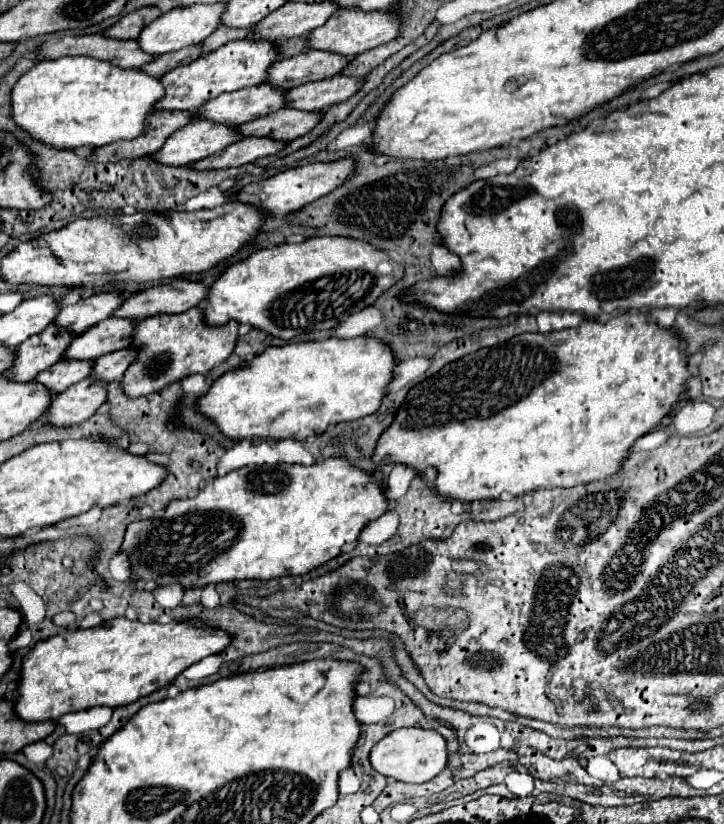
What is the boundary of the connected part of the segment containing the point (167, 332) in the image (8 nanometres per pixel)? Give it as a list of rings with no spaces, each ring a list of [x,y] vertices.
[[[190,308],[182,314],[158,314],[144,318],[136,324],[132,342],[128,346],[136,350],[136,360],[124,372],[120,386],[126,396],[140,398],[158,392],[190,374],[206,374],[232,354],[236,336],[236,322],[228,322],[224,326],[206,326],[200,308]]]

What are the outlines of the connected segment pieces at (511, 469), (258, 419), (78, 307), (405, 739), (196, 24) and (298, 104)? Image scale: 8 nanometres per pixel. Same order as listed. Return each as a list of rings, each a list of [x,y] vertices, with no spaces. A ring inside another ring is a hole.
[[[644,312],[636,314],[618,314],[612,316],[608,322],[600,324],[596,320],[584,320],[576,328],[566,328],[550,334],[520,334],[514,336],[512,340],[492,346],[492,348],[482,348],[474,354],[468,354],[460,360],[454,360],[446,364],[438,374],[418,382],[410,392],[406,394],[402,406],[398,408],[392,424],[380,434],[372,462],[376,466],[386,466],[386,464],[404,464],[414,468],[418,474],[422,474],[426,468],[436,468],[438,474],[434,478],[434,490],[438,496],[446,496],[450,500],[462,500],[462,502],[474,502],[474,500],[498,500],[502,494],[510,496],[520,496],[524,492],[540,490],[540,488],[572,488],[576,484],[600,480],[606,476],[612,476],[620,466],[622,460],[626,458],[628,448],[644,434],[654,430],[658,422],[672,410],[672,404],[680,400],[680,394],[684,394],[684,382],[692,374],[688,372],[688,360],[680,352],[680,340],[672,336],[666,328],[660,328],[652,322],[646,320]]]
[[[358,336],[350,340],[326,338],[320,342],[298,342],[284,346],[268,346],[252,362],[238,366],[222,374],[206,394],[196,400],[196,410],[210,418],[218,430],[230,440],[306,440],[316,432],[324,432],[330,424],[358,420],[362,416],[374,414],[384,398],[384,388],[392,380],[392,370],[396,360],[368,336]]]
[[[102,292],[102,294],[94,294],[90,298],[82,298],[80,302],[62,308],[56,318],[54,324],[60,328],[66,328],[72,334],[80,334],[86,328],[90,328],[92,324],[98,324],[100,320],[106,320],[112,316],[112,312],[122,304],[122,300],[118,298],[118,292]]]
[[[398,728],[390,734],[386,734],[372,750],[370,750],[370,764],[376,772],[380,772],[386,778],[394,778],[398,782],[428,782],[438,772],[444,770],[444,764],[448,760],[444,738],[426,728]]]
[[[224,2],[222,4],[192,4],[192,6],[184,6],[184,8],[174,8],[162,16],[158,16],[152,24],[148,24],[140,36],[136,38],[140,50],[144,50],[146,54],[152,54],[152,56],[160,56],[160,54],[166,54],[166,52],[176,52],[176,50],[182,50],[186,46],[192,46],[192,44],[200,44],[206,36],[210,36],[218,26],[220,26],[220,12],[224,8]]]
[[[340,74],[326,80],[300,84],[284,94],[284,106],[304,112],[320,112],[322,108],[328,108],[336,102],[350,98],[360,88],[360,84],[362,80]]]

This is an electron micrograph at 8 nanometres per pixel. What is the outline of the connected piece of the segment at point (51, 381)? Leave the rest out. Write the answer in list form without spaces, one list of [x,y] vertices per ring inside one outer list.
[[[60,360],[60,364],[52,364],[40,376],[34,378],[34,382],[48,388],[52,394],[64,392],[64,388],[70,388],[78,380],[88,378],[88,372],[92,370],[92,362],[86,360]]]

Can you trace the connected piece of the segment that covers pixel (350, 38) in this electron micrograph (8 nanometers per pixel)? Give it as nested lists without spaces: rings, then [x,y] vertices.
[[[340,10],[340,12],[334,12],[326,24],[310,30],[306,34],[306,44],[308,48],[312,50],[324,50],[324,52],[334,52],[334,54],[340,54],[340,56],[356,56],[364,50],[370,50],[370,48],[376,48],[380,44],[386,44],[390,40],[394,40],[398,36],[398,18],[392,16],[392,12],[348,12],[348,10]]]

